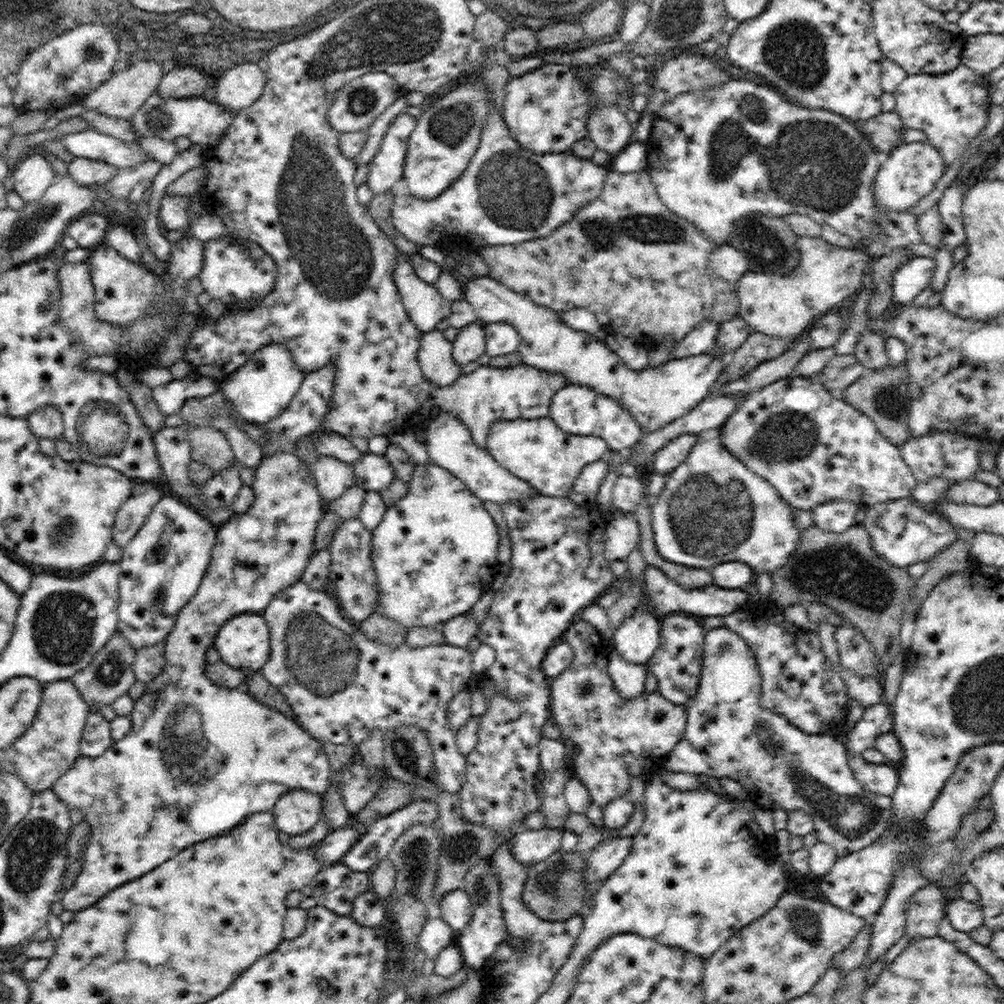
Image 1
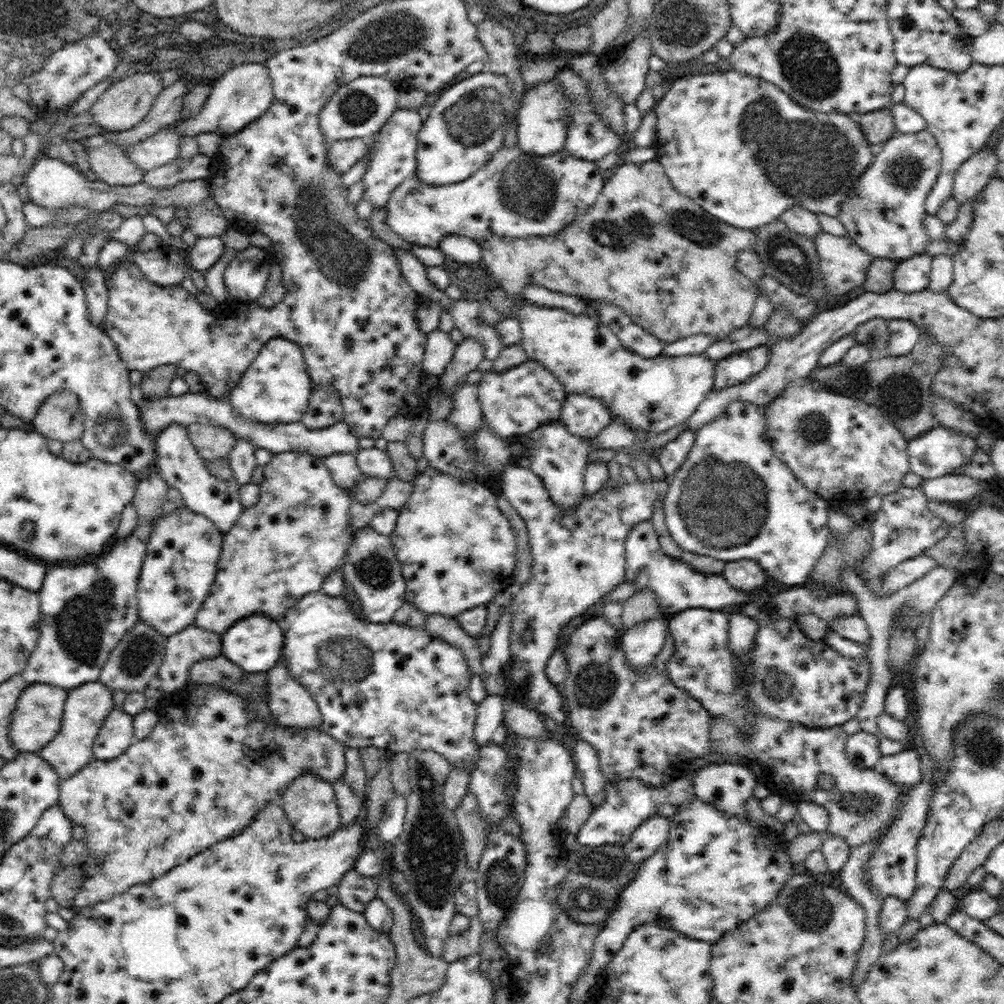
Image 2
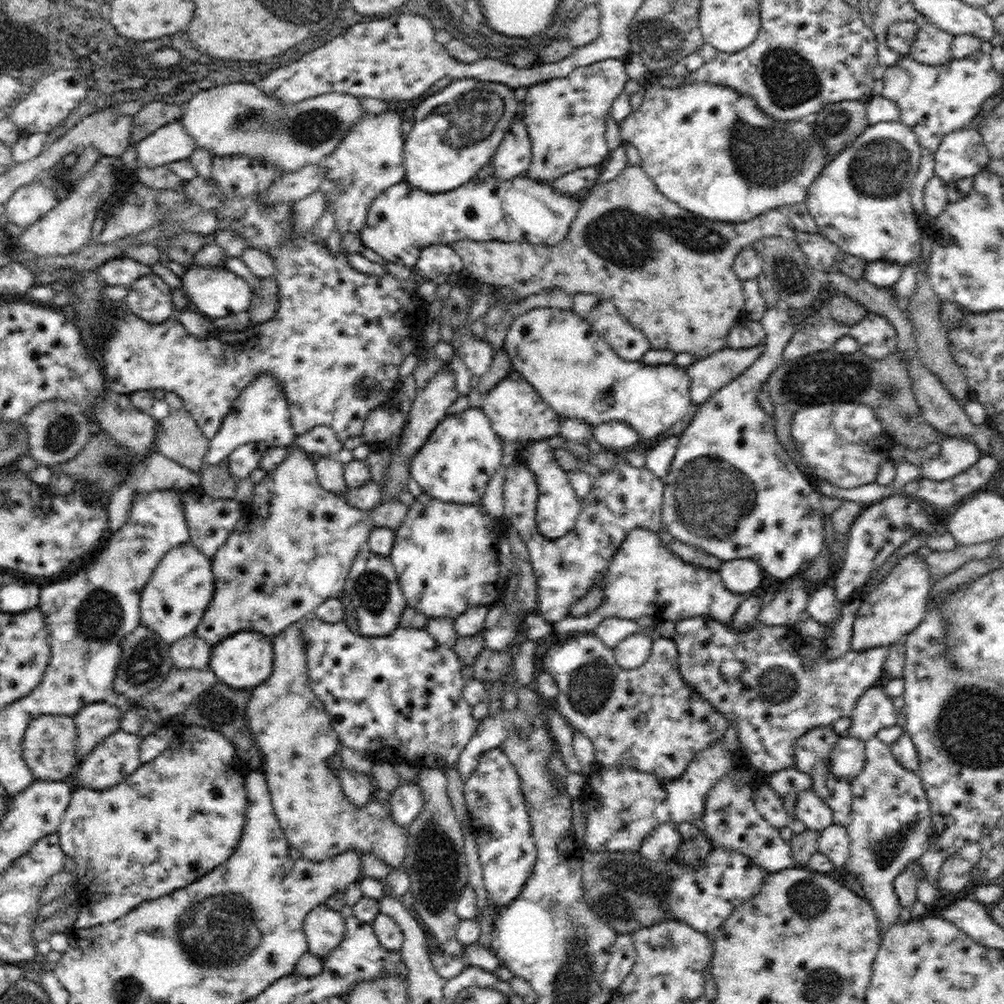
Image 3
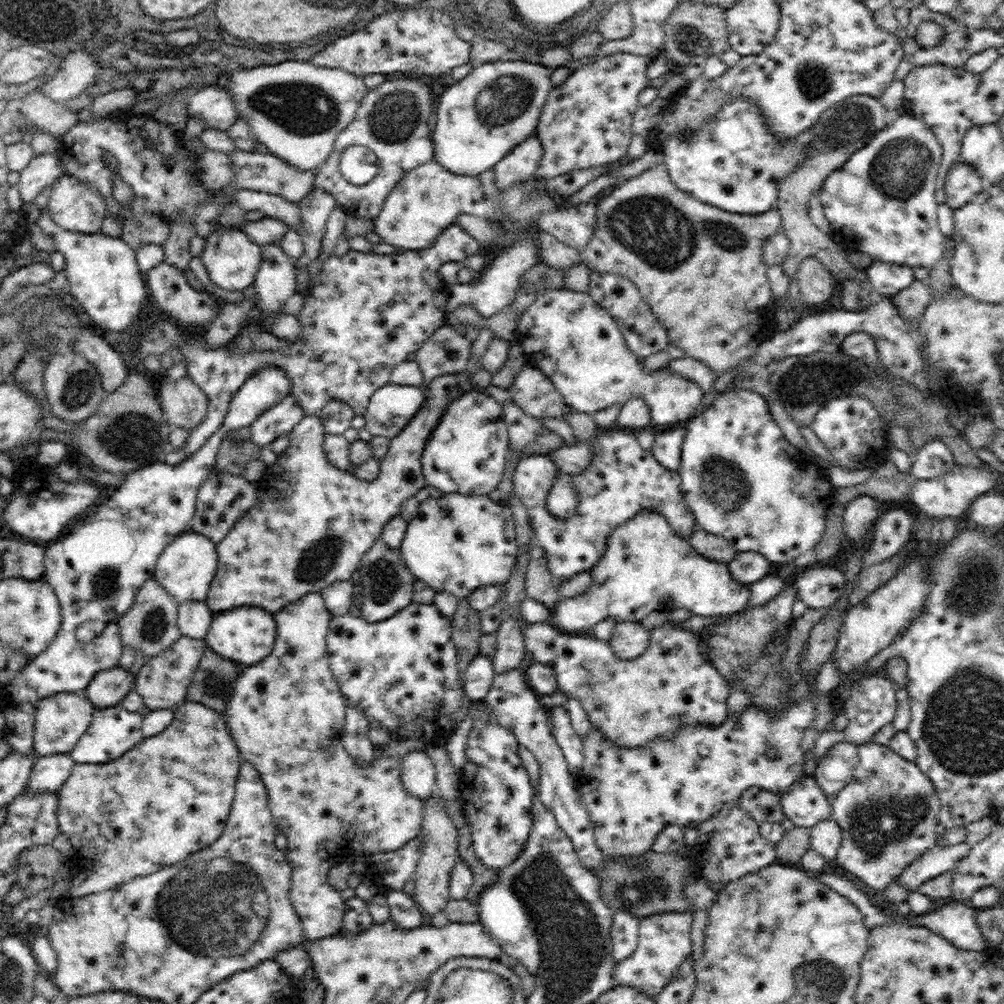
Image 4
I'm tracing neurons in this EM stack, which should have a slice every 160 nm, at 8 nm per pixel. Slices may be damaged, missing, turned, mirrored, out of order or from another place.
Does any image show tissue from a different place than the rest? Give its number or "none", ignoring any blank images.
none

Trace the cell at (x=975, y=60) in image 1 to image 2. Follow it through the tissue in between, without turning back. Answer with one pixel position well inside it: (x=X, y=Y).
(x=996, y=47)

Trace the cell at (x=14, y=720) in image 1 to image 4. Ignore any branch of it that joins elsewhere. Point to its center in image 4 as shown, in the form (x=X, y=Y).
(x=61, y=720)

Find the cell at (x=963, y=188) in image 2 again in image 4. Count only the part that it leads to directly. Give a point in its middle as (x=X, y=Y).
(x=984, y=148)

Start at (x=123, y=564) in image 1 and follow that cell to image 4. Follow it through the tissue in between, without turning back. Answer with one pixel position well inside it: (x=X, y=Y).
(x=187, y=568)

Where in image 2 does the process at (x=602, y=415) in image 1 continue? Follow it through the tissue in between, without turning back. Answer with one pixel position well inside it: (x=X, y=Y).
(x=583, y=416)

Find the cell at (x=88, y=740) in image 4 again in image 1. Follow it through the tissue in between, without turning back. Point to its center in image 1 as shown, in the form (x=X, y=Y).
(x=97, y=737)

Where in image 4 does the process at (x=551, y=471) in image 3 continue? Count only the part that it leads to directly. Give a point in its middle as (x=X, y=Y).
(x=563, y=501)

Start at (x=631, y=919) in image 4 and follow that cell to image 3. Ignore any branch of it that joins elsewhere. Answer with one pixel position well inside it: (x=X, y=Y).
(x=623, y=960)

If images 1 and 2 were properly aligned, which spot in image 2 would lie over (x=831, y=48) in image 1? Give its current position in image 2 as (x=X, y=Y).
(x=837, y=44)

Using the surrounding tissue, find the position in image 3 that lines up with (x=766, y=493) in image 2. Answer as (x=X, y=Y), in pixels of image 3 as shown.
(x=757, y=495)

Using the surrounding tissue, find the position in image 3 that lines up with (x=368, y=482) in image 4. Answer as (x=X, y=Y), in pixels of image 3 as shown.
(x=359, y=498)

